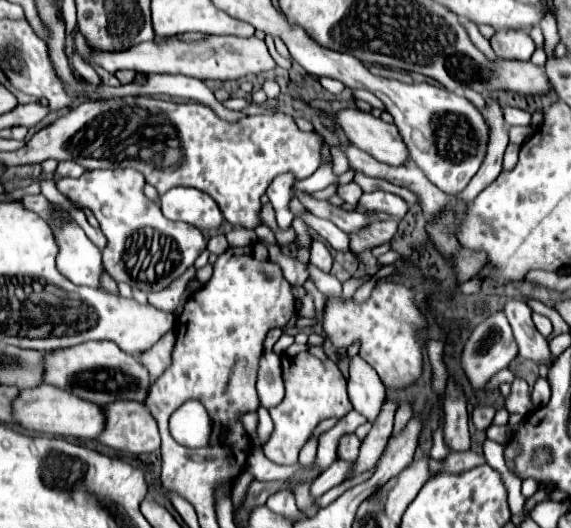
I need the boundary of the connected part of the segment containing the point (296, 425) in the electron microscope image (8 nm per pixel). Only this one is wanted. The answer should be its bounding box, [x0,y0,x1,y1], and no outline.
[264,344,352,464]

